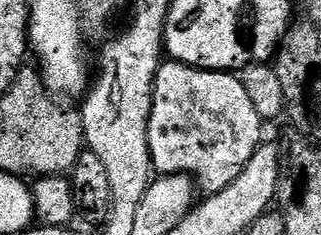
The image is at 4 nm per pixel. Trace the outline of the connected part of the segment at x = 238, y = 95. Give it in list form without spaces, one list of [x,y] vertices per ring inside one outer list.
[[[165,67],[156,71],[156,88],[152,92],[152,113],[148,123],[148,145],[152,151],[152,166],[160,174],[187,174],[194,178],[197,189],[204,194],[221,192],[242,174],[246,162],[256,153],[262,143],[260,127],[262,121],[258,110],[246,95],[239,75],[231,72],[201,73],[200,84],[194,86],[180,82],[164,82]]]

